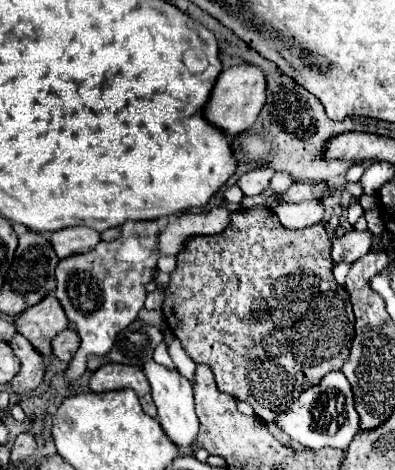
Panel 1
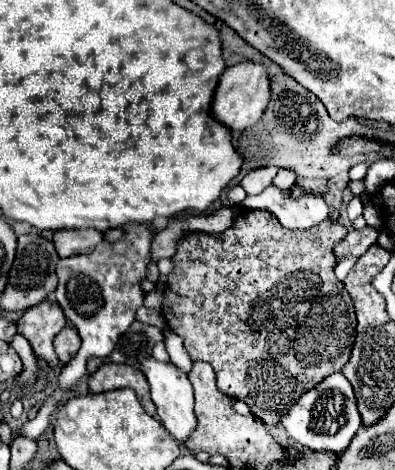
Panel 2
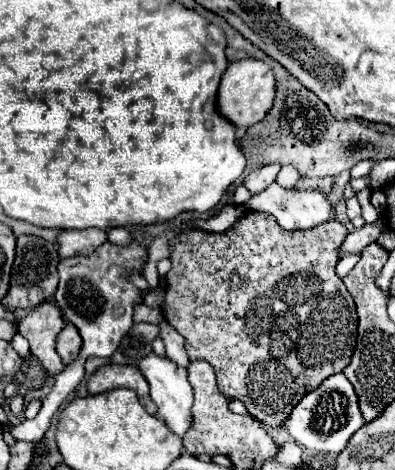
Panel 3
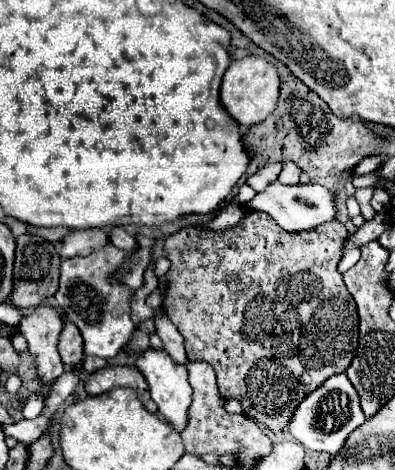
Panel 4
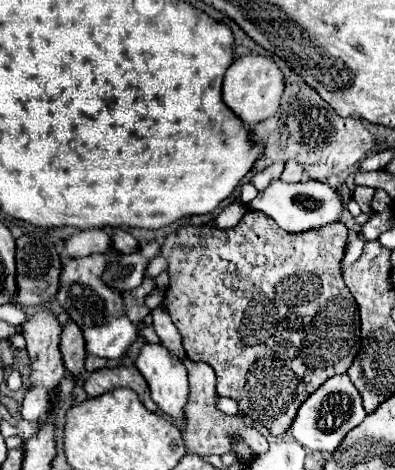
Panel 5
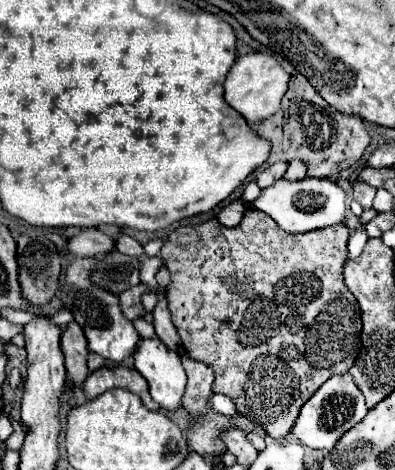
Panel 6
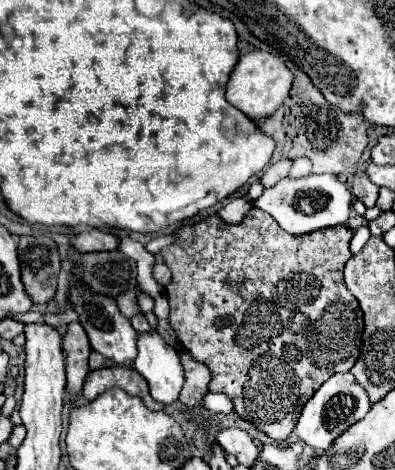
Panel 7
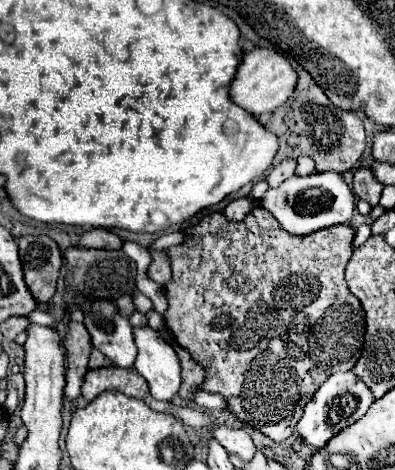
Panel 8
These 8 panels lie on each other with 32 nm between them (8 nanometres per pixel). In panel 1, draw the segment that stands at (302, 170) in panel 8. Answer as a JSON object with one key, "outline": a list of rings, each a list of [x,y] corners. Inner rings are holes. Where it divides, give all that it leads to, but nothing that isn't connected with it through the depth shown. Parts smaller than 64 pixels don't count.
{"outline":[[[276,172],[274,176],[272,176],[272,180],[270,180],[270,188],[274,190],[274,192],[286,192],[288,188],[290,188],[290,184],[292,184],[294,180],[292,180],[292,176],[290,174],[282,174],[282,172]]]}

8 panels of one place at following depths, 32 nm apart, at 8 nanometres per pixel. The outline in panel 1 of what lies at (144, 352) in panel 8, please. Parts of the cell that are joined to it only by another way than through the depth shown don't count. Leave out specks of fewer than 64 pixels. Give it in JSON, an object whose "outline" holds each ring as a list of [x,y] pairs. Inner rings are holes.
{"outline":[[[154,360],[144,364],[144,372],[146,372],[146,378],[148,378],[150,386],[152,386],[152,398],[154,398],[154,404],[158,408],[158,422],[160,422],[162,430],[176,444],[180,454],[192,454],[192,444],[194,444],[196,432],[200,428],[198,416],[194,412],[192,384],[180,372],[168,370],[168,368],[156,364]]]}

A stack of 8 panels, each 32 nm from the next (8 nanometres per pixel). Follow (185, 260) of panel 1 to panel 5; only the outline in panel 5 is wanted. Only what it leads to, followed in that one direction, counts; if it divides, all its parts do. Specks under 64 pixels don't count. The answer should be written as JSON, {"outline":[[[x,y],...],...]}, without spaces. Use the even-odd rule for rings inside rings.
{"outline":[[[248,210],[244,214],[244,218],[240,220],[240,224],[234,226],[234,228],[220,230],[220,228],[214,228],[214,226],[182,226],[174,234],[166,236],[166,240],[162,244],[160,254],[170,262],[170,266],[168,266],[170,286],[166,290],[164,306],[166,306],[172,322],[176,324],[178,332],[184,338],[186,356],[190,360],[196,360],[196,362],[208,362],[214,368],[216,378],[218,378],[218,384],[216,384],[218,394],[234,398],[240,404],[240,414],[244,414],[250,420],[266,426],[272,436],[282,436],[288,430],[288,426],[292,424],[298,406],[314,390],[318,390],[330,376],[344,374],[350,368],[350,364],[356,358],[356,352],[360,348],[358,308],[354,304],[350,290],[346,288],[346,284],[342,280],[342,270],[340,270],[340,262],[342,262],[342,256],[344,256],[346,242],[348,242],[348,228],[342,222],[332,222],[332,224],[326,224],[326,226],[316,228],[316,230],[290,234],[290,232],[282,230],[266,214],[256,212],[256,210]]]}

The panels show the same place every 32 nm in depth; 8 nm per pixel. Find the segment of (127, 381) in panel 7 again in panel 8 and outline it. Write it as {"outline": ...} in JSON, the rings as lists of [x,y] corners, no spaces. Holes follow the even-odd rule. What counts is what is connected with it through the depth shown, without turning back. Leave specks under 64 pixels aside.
{"outline":[[[110,366],[110,368],[98,368],[98,370],[90,370],[84,378],[82,384],[82,396],[90,402],[94,400],[98,394],[106,392],[106,390],[120,390],[128,396],[136,396],[142,398],[152,410],[156,408],[176,408],[172,404],[166,402],[158,402],[152,398],[146,380],[134,370],[134,368],[118,368],[118,366]]]}

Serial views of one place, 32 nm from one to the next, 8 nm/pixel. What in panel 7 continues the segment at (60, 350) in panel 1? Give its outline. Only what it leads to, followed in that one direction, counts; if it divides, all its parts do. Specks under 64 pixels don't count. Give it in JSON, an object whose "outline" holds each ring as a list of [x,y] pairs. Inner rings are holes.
{"outline":[[[70,322],[66,334],[62,336],[62,350],[66,354],[66,390],[78,394],[82,390],[84,378],[88,376],[88,354],[90,342],[84,328],[78,322]]]}

